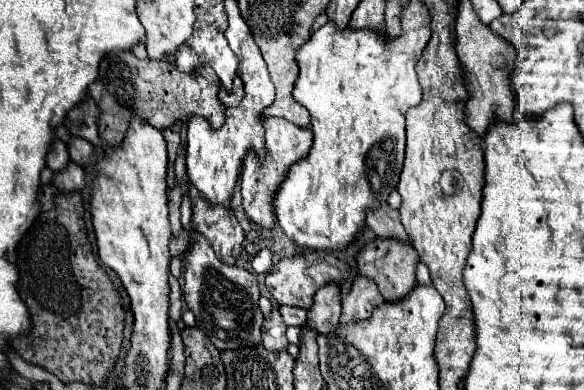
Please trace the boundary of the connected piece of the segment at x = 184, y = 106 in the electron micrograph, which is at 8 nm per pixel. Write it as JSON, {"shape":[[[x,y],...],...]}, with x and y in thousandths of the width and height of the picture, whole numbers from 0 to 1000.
{"shape":[[[197,131],[193,141],[180,141],[180,151],[173,151],[173,172],[170,172],[170,192],[166,208],[152,218],[152,238],[163,254],[166,274],[170,274],[170,346],[183,372],[204,372],[217,341],[221,310],[231,295],[252,305],[262,326],[293,326],[300,310],[307,305],[324,305],[327,295],[348,295],[365,326],[378,326],[378,315],[385,310],[385,274],[382,264],[372,254],[375,238],[375,203],[368,192],[368,182],[361,172],[344,172],[344,182],[330,182],[330,192],[317,192],[310,182],[300,177],[300,167],[289,156],[289,141],[283,141],[283,151],[235,151],[224,131]]]}

